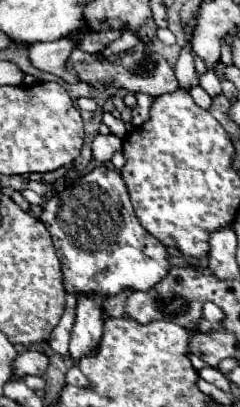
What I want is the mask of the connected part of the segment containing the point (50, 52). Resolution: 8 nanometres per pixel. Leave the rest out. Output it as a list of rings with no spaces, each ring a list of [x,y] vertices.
[[[58,39],[58,41],[48,41],[48,43],[36,43],[30,47],[30,63],[40,69],[54,73],[62,77],[66,83],[76,83],[78,77],[68,73],[64,69],[64,61],[68,59],[68,53],[74,49],[74,43],[68,39]]]

